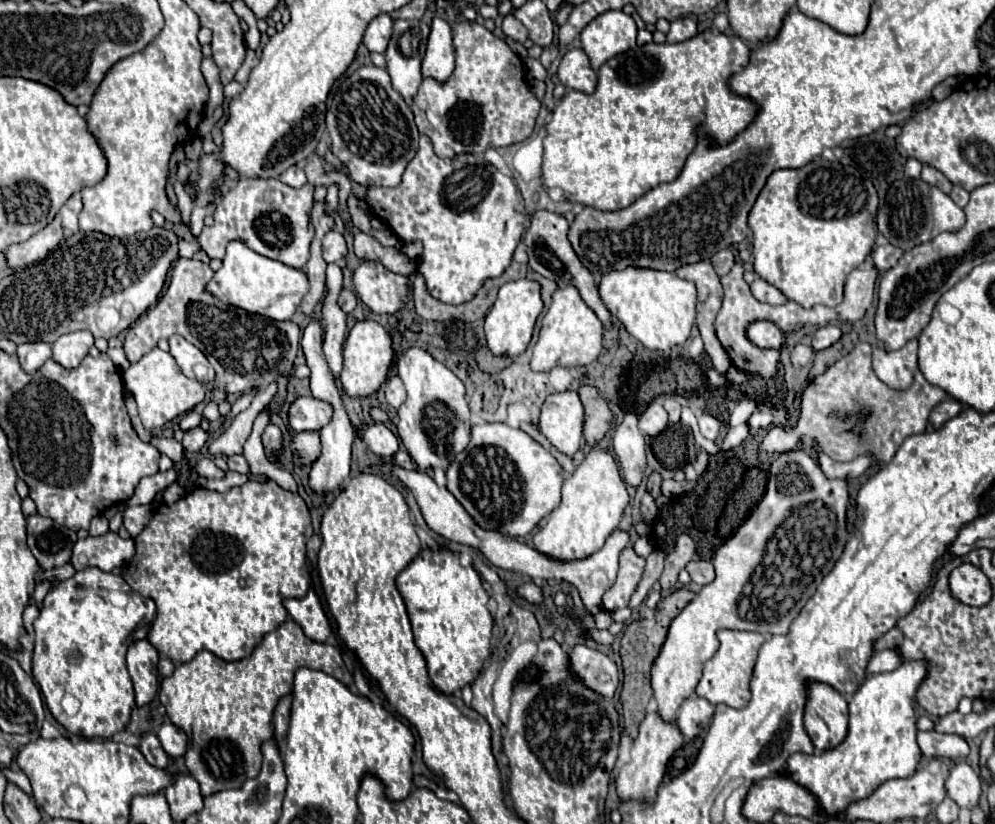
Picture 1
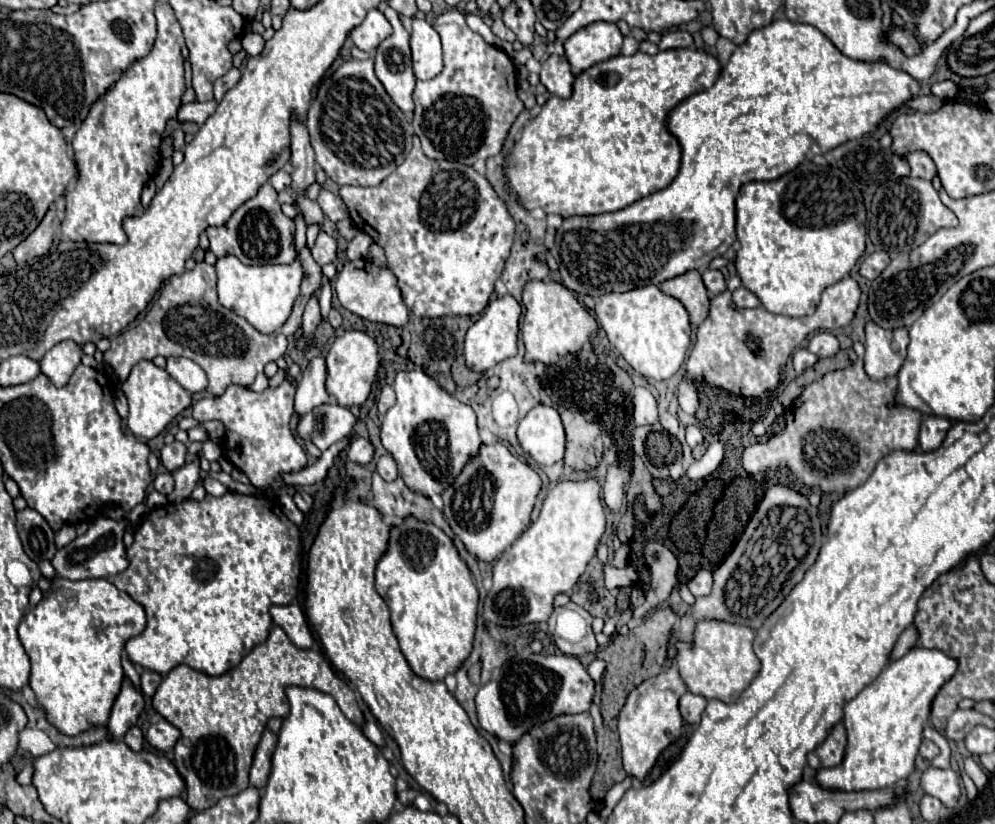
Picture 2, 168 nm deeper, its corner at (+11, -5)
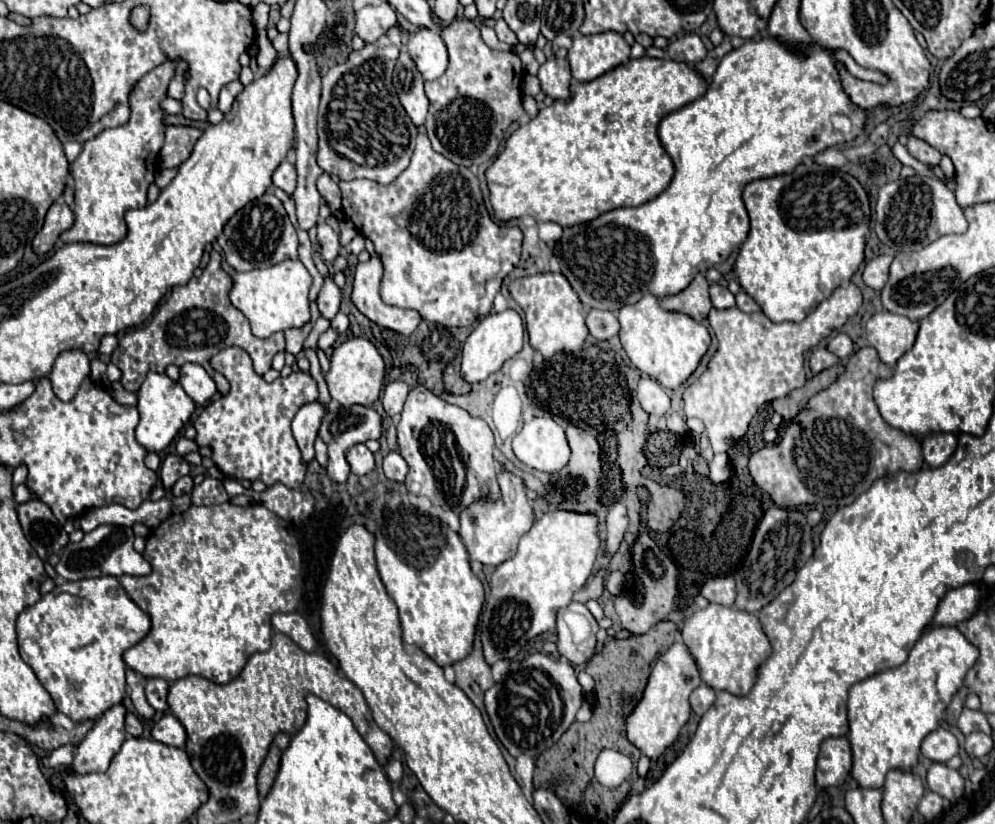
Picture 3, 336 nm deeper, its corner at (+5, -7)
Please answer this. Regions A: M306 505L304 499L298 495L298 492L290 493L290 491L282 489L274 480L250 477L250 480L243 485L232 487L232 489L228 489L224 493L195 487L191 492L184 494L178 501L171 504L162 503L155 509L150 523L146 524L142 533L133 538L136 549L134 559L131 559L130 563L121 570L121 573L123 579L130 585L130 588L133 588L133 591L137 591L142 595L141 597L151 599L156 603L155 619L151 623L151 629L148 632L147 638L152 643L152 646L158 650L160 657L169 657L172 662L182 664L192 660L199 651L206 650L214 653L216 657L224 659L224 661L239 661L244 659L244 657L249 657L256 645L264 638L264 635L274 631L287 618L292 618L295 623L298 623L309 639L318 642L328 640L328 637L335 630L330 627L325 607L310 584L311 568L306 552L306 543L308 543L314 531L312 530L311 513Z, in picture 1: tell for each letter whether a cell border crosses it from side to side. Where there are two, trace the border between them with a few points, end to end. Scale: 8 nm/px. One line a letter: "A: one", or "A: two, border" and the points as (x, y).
A: two, border (310, 587), (304, 596), (288, 597), (282, 603), (289, 617)

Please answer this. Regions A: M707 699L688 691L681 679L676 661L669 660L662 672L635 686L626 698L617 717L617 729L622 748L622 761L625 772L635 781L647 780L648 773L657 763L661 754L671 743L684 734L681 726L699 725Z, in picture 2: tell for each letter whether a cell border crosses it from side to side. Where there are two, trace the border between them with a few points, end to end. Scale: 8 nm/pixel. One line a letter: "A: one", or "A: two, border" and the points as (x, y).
A: two, border (687, 691), (678, 699), (678, 710), (686, 724)

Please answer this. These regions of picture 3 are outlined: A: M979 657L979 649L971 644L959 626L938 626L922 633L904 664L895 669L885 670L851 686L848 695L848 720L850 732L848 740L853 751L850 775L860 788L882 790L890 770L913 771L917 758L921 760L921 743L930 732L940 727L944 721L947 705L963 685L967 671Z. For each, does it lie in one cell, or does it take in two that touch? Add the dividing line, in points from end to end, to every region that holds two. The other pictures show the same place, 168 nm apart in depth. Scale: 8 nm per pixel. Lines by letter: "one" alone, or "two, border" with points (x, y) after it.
A: one

